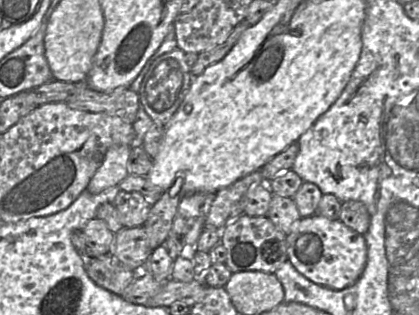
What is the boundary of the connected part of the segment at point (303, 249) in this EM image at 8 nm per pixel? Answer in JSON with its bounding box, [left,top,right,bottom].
[286,214,367,290]

